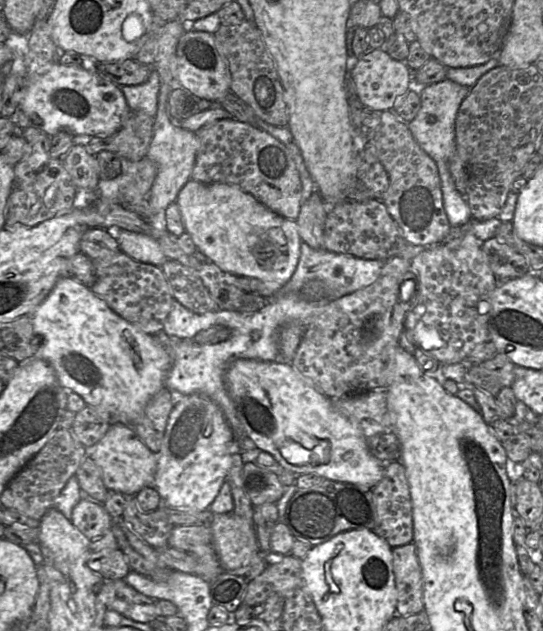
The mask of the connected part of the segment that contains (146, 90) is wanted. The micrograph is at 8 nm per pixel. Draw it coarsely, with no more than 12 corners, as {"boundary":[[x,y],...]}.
{"boundary":[[159,74],[120,86],[130,109],[157,113]]}

